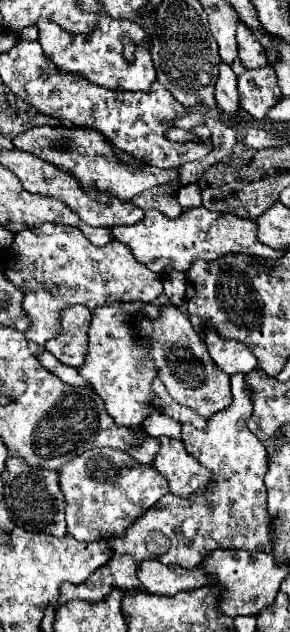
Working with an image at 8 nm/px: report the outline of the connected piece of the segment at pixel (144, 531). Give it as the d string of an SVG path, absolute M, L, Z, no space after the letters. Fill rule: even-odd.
M235 374L231 378L231 392L233 392L233 404L227 410L221 410L221 414L215 414L211 422L207 422L207 430L195 430L193 426L183 426L183 444L185 450L211 472L211 482L191 494L189 498L181 498L168 493L151 510L147 510L141 518L137 518L131 524L131 530L119 542L109 542L111 546L111 562L107 566L101 566L95 570L87 582L83 584L63 584L61 586L61 598L59 606L69 600L93 600L97 602L101 596L107 596L111 588L123 588L123 590L135 590L139 588L137 580L137 568L145 560L159 560L163 564L179 564L183 568L195 568L199 566L205 556L209 556L213 550L249 550L249 552L273 552L273 530L271 530L271 516L267 512L267 488L263 486L263 474L267 472L267 452L265 446L247 430L247 418L251 416L251 400L247 398L247 390L243 390L243 374Z

